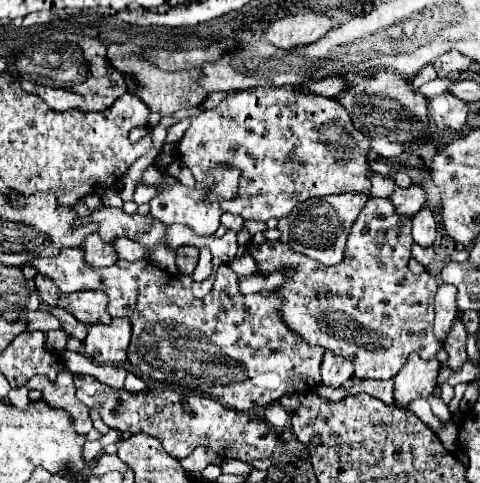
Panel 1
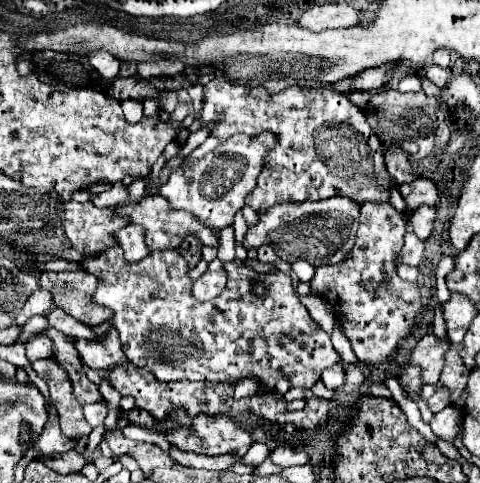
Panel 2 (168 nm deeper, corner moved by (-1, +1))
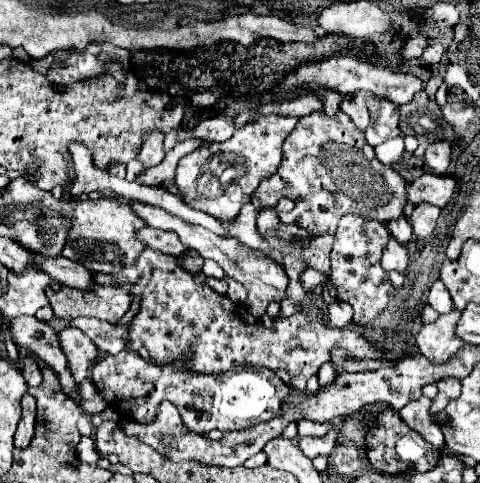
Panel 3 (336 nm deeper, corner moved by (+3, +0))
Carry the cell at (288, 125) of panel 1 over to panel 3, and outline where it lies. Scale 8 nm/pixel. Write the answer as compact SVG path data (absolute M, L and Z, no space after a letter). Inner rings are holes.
M324 111L298 117L296 129L282 143L282 163L278 171L260 181L252 195L252 205L272 207L280 197L294 201L294 209L282 213L282 223L298 223L312 235L334 235L338 219L346 213L390 221L404 215L408 203L406 181L376 159L374 147L368 145L364 131L360 131L344 111L338 111L334 117L328 117Z

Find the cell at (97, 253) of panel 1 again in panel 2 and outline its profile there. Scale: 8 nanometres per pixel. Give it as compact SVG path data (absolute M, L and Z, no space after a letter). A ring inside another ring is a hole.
M128 224L126 228L122 228L118 232L118 244L124 248L128 262L138 262L148 256L148 244L144 244L144 228L140 228L138 224Z

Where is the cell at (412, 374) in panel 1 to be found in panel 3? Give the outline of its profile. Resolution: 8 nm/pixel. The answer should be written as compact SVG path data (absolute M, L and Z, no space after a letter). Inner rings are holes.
M454 309L448 315L440 315L434 323L424 325L422 331L416 335L418 351L436 365L448 361L448 357L452 357L452 353L456 353L456 349L460 349L462 343L454 335L454 327L458 319L460 319L460 311Z

